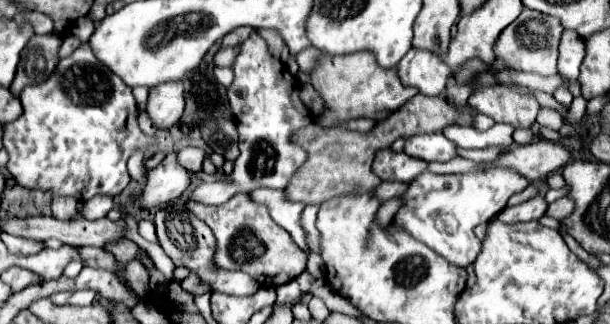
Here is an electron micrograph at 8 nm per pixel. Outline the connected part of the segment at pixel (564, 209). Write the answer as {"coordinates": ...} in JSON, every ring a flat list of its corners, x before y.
{"coordinates":[[564,196,552,203,549,203,546,216,556,217,556,219,566,219,574,209,574,201]]}

